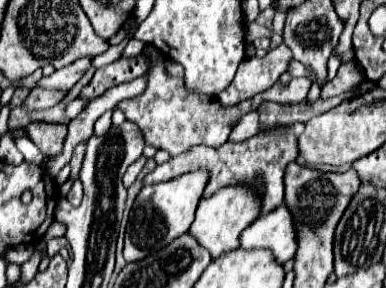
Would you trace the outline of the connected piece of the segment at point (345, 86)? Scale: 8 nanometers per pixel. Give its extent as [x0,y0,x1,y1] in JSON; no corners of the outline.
[321,62,363,100]

